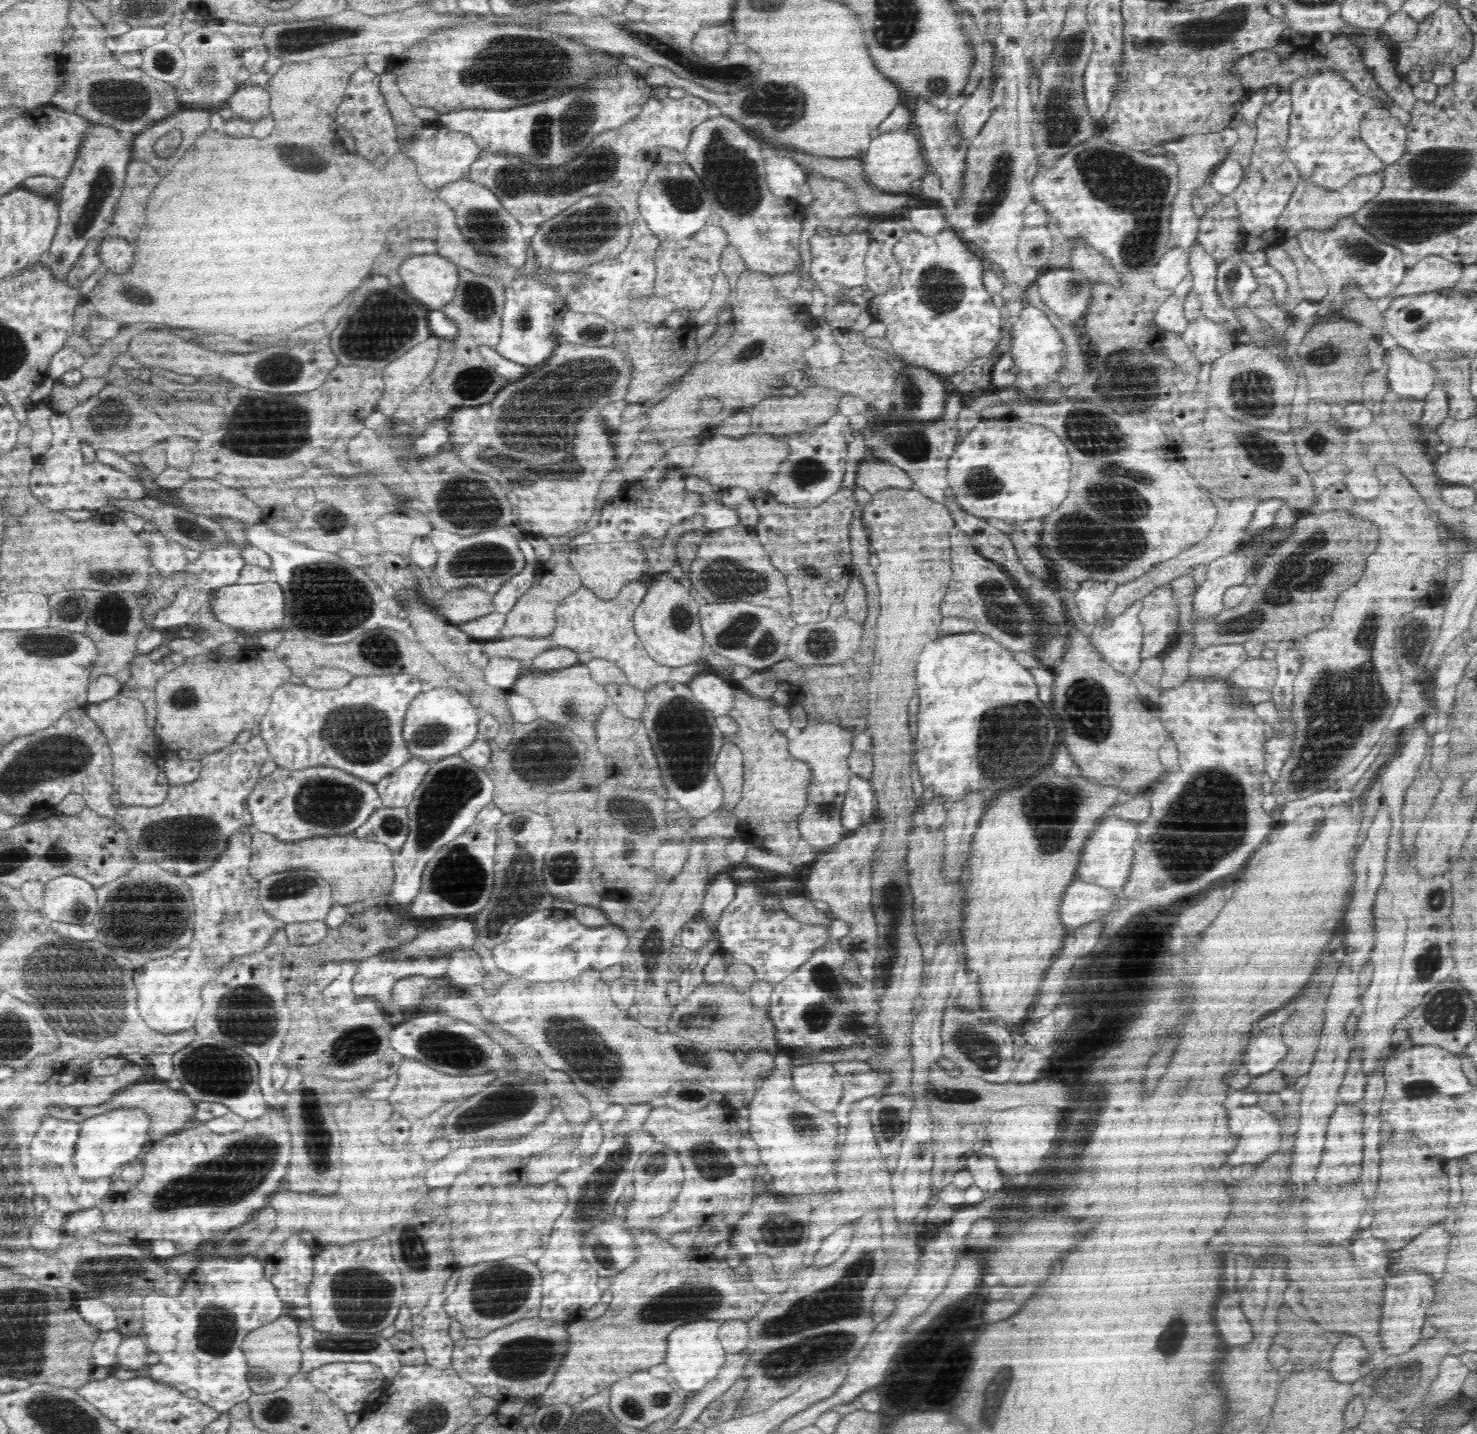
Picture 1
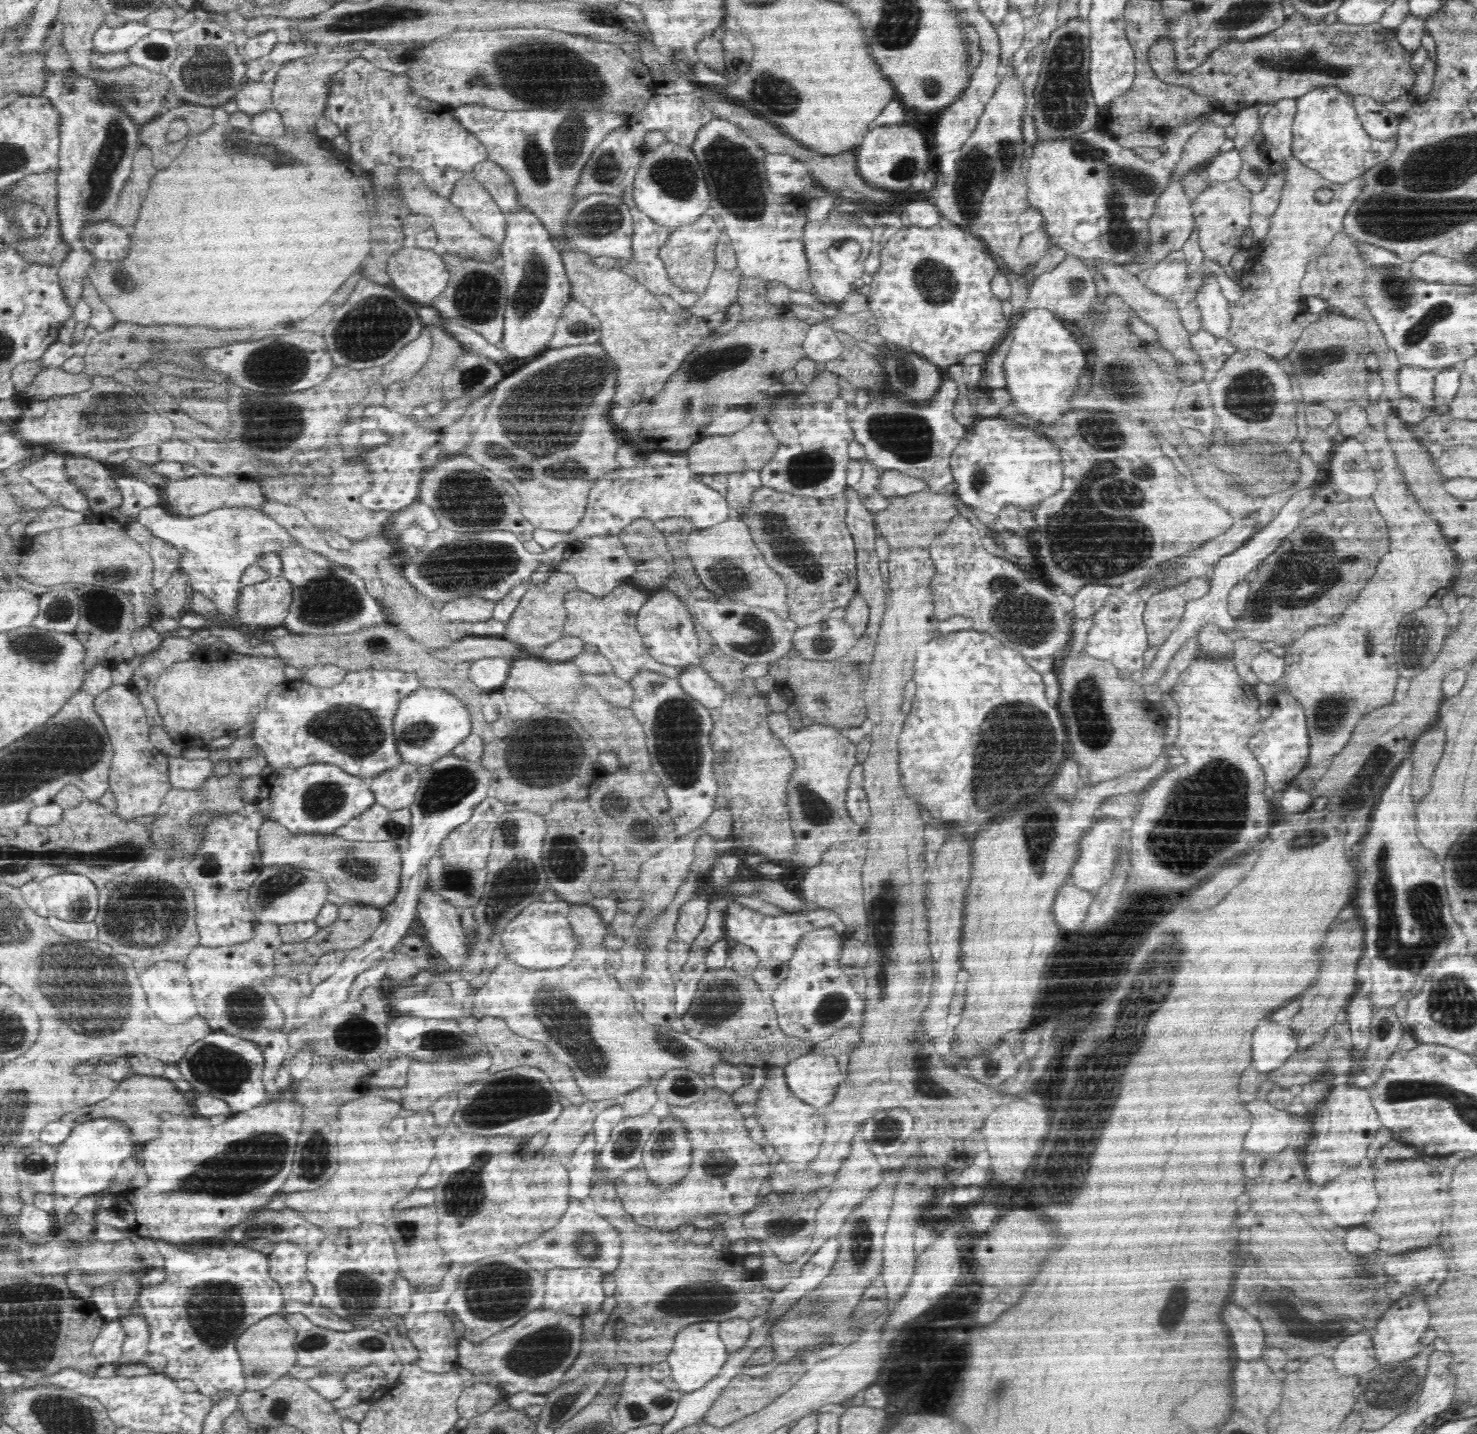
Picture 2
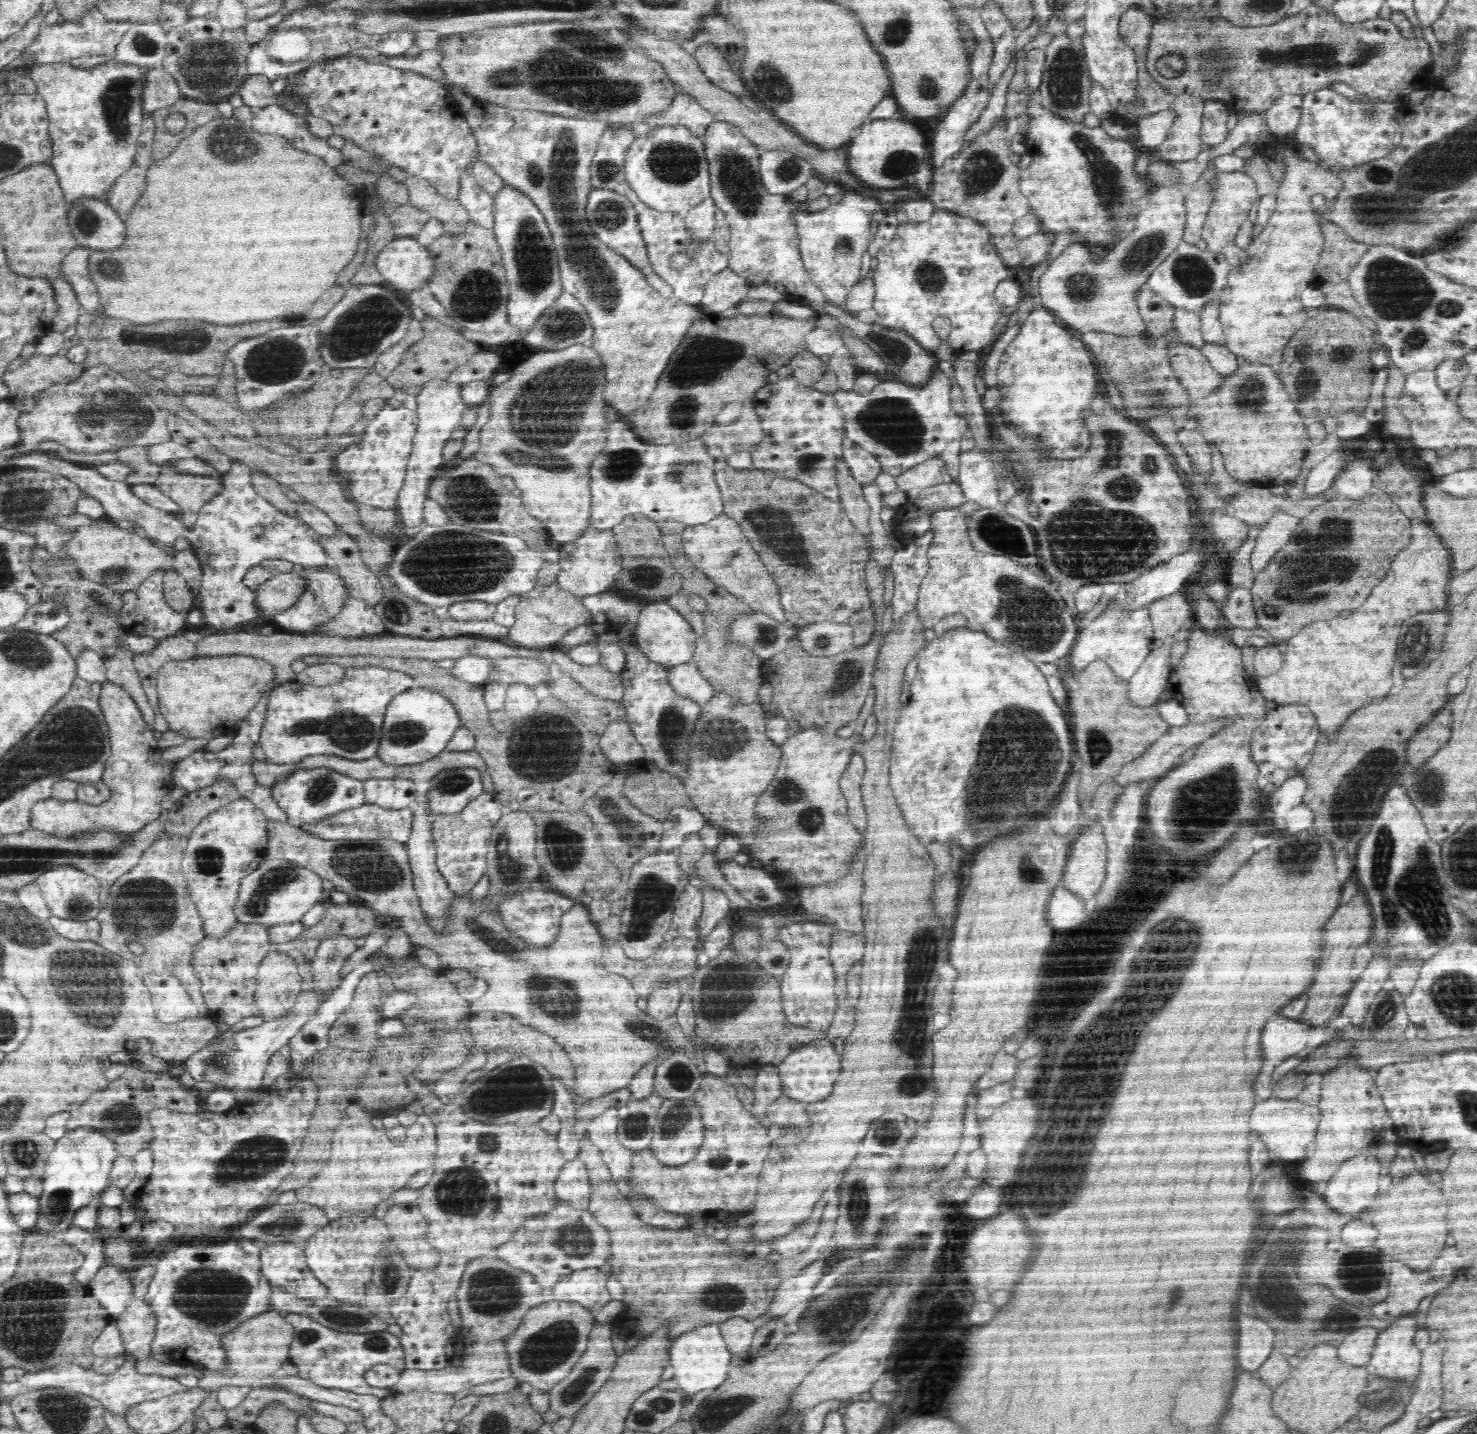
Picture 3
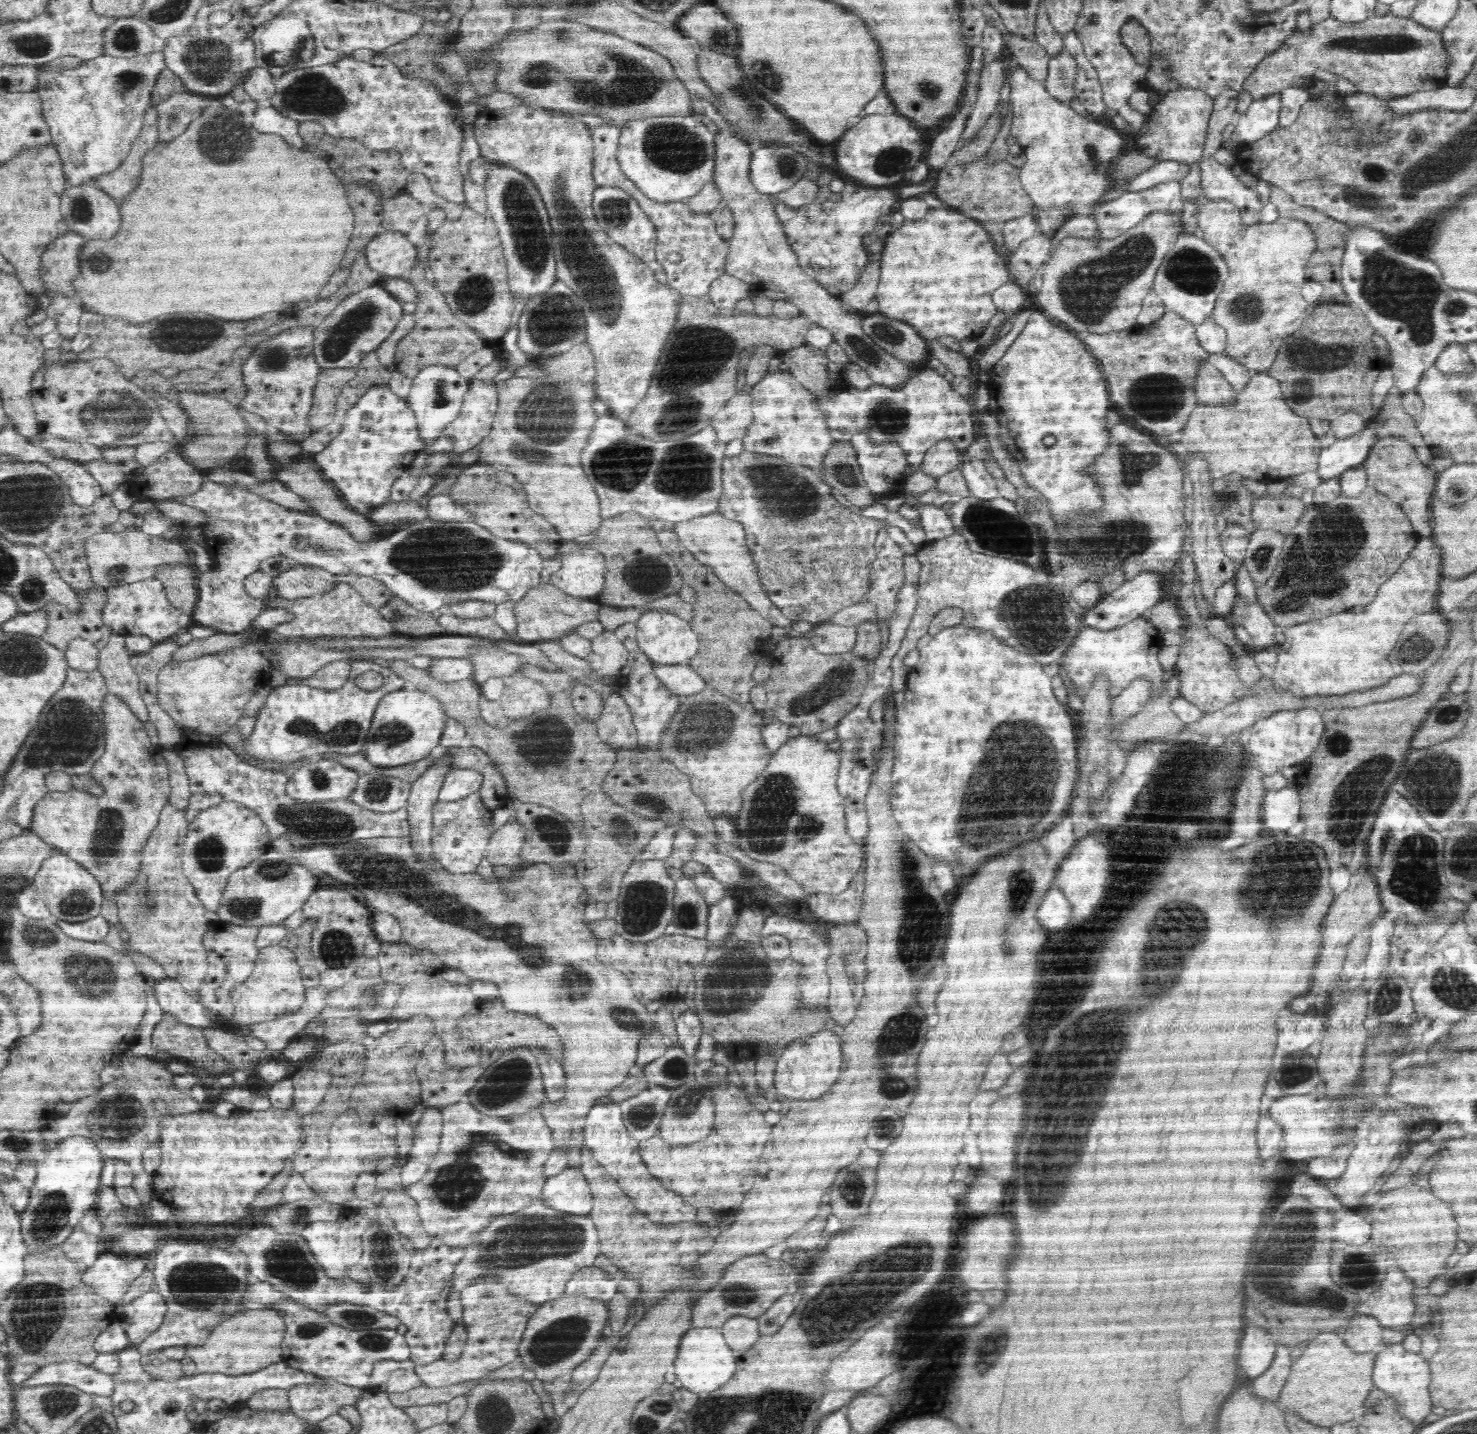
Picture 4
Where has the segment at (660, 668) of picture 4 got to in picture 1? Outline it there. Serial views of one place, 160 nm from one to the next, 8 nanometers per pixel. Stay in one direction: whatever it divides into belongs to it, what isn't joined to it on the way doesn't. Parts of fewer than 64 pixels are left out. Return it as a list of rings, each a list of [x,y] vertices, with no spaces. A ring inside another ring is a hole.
[[[700,674],[688,684],[696,701],[704,704],[704,707],[710,710],[715,718],[729,715],[732,711],[735,686],[726,684],[722,678],[718,678],[718,675]]]

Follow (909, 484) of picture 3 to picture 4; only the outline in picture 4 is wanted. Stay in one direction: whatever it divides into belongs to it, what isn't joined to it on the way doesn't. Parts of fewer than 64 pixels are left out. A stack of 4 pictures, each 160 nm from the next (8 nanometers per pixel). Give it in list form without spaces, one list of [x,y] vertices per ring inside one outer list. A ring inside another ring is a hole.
[[[940,440],[936,443],[934,448],[927,451],[928,454],[923,458],[924,464],[920,467],[922,472],[937,479],[959,467],[965,455],[960,453],[956,445],[949,440]]]

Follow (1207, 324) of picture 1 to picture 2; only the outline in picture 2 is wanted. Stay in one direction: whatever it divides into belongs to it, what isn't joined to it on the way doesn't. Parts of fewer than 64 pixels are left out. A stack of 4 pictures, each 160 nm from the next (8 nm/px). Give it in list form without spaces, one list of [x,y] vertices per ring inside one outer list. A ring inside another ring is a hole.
[[[1200,330],[1190,336],[1192,350],[1200,356],[1200,362],[1208,370],[1220,370],[1222,364],[1236,352],[1236,346],[1224,338],[1216,338],[1206,330]]]

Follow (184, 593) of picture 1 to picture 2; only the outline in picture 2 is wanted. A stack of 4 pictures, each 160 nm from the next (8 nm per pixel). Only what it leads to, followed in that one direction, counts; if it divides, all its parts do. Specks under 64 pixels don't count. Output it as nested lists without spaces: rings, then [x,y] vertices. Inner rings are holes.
[[[154,506],[154,508],[144,508],[138,514],[138,522],[144,524],[146,528],[152,530],[152,535],[162,538],[162,540],[178,547],[184,547],[188,552],[181,557],[180,570],[188,575],[187,582],[193,592],[199,592],[211,600],[216,605],[218,616],[214,620],[215,624],[232,624],[231,619],[236,614],[236,603],[241,591],[241,576],[249,566],[258,564],[260,554],[276,552],[292,545],[298,545],[293,538],[284,532],[273,518],[270,518],[263,510],[253,508],[214,508],[206,514],[185,517],[176,514],[168,514],[166,508]]]

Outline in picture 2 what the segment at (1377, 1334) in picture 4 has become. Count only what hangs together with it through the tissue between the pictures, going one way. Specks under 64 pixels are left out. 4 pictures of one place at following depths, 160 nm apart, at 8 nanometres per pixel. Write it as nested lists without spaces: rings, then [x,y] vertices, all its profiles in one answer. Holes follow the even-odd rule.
[[[1358,1332],[1340,1342],[1338,1348],[1334,1350],[1334,1364],[1336,1370],[1356,1376],[1374,1370],[1378,1366],[1378,1360],[1374,1358],[1374,1346],[1370,1334]]]

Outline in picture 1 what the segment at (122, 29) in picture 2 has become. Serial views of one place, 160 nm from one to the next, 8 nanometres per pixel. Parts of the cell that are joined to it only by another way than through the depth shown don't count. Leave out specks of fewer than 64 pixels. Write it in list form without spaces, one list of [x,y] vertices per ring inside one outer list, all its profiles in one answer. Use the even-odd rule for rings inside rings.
[[[148,26],[131,27],[131,29],[122,34],[122,36],[108,36],[106,40],[106,47],[111,52],[120,52],[120,54],[126,54],[126,52],[138,52],[146,46],[152,46],[160,40],[166,38],[167,30],[162,28],[148,28]]]

